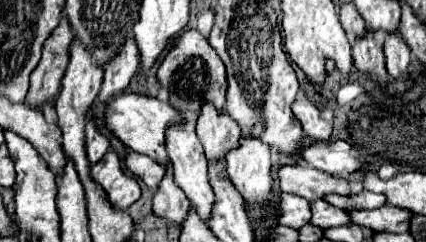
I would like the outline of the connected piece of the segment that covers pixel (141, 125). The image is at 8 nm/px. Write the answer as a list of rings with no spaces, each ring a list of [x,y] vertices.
[[[120,94],[118,98],[110,100],[110,106],[106,110],[108,130],[112,130],[128,148],[138,154],[150,156],[160,166],[172,164],[166,150],[166,128],[180,126],[182,122],[182,114],[178,114],[178,110],[174,110],[170,104],[142,94]]]

